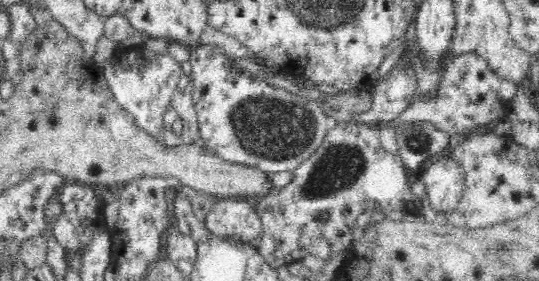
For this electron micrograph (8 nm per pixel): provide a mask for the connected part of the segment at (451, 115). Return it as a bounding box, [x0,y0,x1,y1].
[398,55,518,139]

